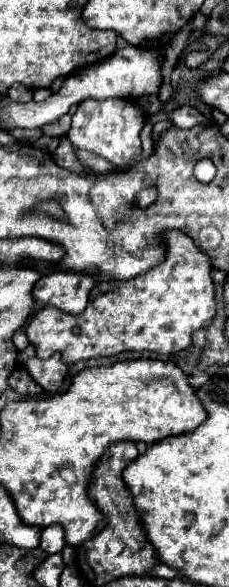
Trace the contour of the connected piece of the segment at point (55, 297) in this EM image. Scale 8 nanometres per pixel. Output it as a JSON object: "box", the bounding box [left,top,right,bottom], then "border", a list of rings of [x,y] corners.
{"box":[33,273,95,315],"border":[[[51,273],[41,277],[33,287],[35,305],[41,307],[57,307],[65,313],[79,315],[83,313],[89,291],[95,279],[85,273]]]}

